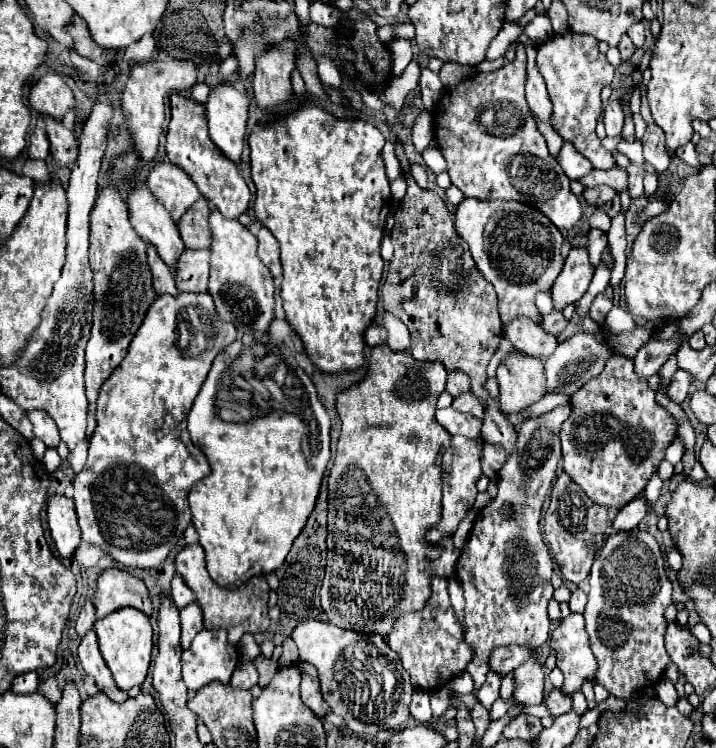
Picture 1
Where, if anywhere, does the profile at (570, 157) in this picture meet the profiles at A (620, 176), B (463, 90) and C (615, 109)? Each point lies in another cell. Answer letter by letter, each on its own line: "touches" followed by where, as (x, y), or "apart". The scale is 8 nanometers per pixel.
A: touches (585, 175)
B: touches (562, 169)
C: apart

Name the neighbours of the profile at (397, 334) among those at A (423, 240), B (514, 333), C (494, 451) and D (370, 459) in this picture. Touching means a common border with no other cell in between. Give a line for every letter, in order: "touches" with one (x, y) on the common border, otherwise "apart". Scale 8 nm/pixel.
A: touches (403, 323)
B: apart
C: apart
D: touches (394, 349)

